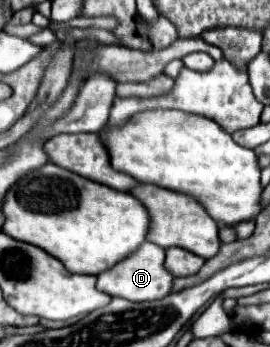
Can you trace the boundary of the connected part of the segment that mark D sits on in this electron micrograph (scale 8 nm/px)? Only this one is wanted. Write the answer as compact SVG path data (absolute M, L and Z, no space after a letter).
M144 243L136 255L128 255L128 259L122 259L116 263L116 267L102 271L96 279L96 287L110 297L122 297L128 301L154 301L170 293L174 277L164 269L164 249L154 243Z

